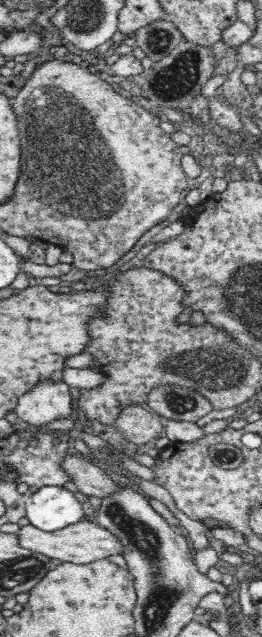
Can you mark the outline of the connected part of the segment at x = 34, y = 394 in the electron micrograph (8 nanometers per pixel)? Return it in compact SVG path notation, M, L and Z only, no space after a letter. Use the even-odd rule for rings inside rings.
M44 380L18 399L16 415L30 425L43 426L51 421L70 418L70 386L63 380Z

